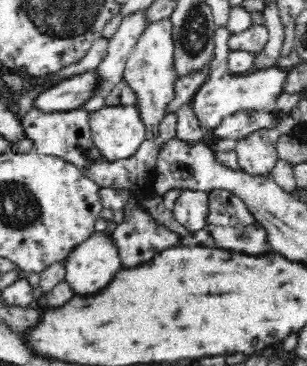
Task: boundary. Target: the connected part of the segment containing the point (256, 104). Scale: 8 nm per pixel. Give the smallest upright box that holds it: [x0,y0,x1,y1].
[192,26,288,129]

